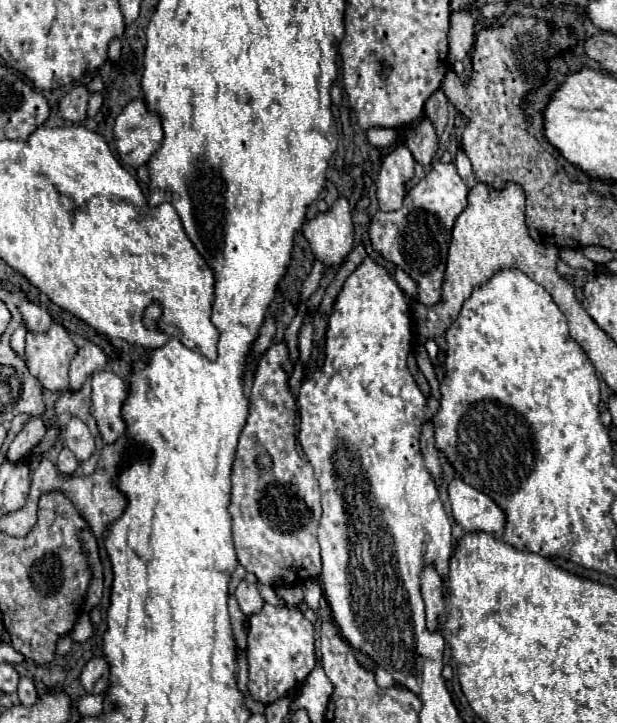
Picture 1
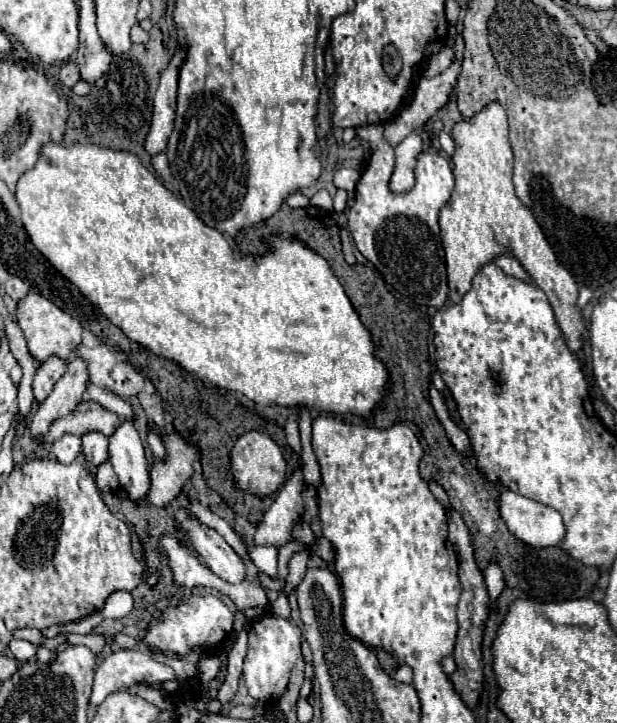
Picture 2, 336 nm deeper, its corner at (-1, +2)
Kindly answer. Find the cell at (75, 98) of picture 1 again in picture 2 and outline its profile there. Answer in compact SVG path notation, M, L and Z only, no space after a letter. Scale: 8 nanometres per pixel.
M64 62L60 72L58 72L58 78L64 86L74 86L78 80L80 80L80 72L78 72L78 64L76 62Z

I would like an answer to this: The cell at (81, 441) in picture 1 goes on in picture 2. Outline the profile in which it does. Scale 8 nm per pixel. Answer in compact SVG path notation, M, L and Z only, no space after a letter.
M88 432L82 436L82 452L92 466L100 466L108 460L108 436L100 432Z

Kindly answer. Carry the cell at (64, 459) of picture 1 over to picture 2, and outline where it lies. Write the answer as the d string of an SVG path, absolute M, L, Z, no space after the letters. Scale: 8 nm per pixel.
M64 434L60 440L56 440L56 442L52 444L54 456L56 456L60 462L64 462L64 464L70 464L70 462L78 456L80 450L82 450L80 438L74 436L74 434Z

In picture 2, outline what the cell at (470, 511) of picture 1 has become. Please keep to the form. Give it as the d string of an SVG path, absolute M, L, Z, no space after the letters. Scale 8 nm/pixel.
M502 490L500 514L510 532L532 548L558 546L566 536L564 520L554 508L516 492Z

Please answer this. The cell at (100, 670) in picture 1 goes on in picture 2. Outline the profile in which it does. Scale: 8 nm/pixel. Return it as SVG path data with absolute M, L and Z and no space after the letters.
M116 650L96 668L90 704L98 706L108 694L126 690L136 682L160 684L168 680L176 680L176 672L154 660L148 650Z

